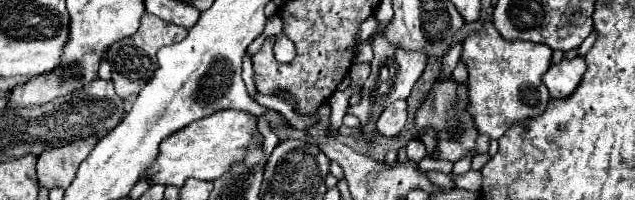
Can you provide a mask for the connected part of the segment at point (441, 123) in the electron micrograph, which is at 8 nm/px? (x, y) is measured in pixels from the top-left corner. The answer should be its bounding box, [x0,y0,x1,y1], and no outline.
[417,79,477,161]

